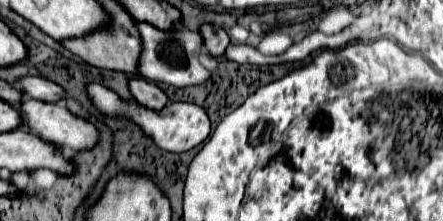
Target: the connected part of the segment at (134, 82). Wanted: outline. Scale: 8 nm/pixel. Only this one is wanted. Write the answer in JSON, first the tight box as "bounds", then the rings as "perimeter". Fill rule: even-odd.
{"bounds":[129,77,167,111],"perimeter":[[[131,77],[129,79],[129,91],[133,93],[133,99],[149,109],[159,111],[161,107],[167,105],[167,95],[151,81],[143,77]]]}

